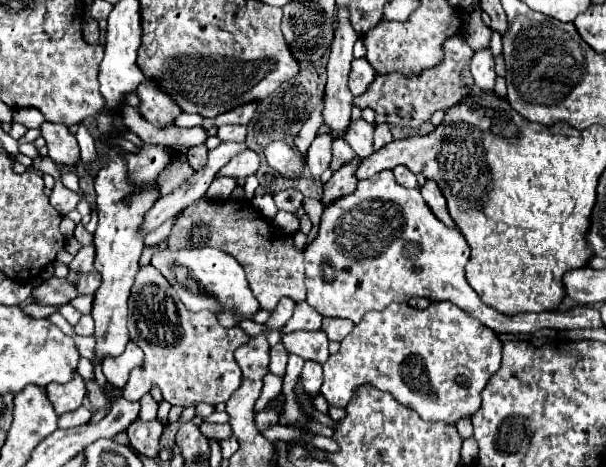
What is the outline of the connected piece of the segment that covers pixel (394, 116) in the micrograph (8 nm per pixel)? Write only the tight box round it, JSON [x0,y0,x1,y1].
[353,35,473,127]

